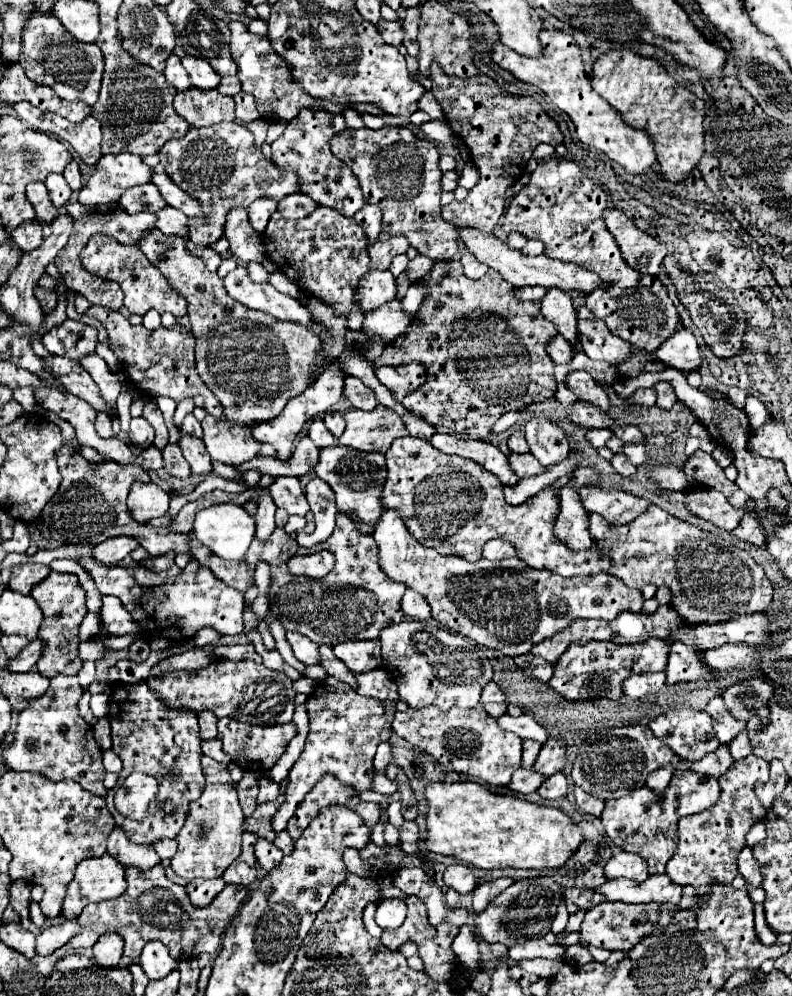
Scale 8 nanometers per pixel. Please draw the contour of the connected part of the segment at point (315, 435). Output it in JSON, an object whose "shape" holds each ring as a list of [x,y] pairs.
{"shape":[[[319,417],[311,421],[311,425],[309,425],[309,437],[313,439],[313,443],[315,443],[319,449],[337,443],[337,439],[331,435],[331,431],[327,431],[323,419],[319,419]]]}

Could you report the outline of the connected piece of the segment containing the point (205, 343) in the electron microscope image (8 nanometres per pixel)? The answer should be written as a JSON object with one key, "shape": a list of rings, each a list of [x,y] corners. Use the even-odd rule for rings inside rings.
{"shape":[[[151,227],[137,247],[145,257],[159,267],[171,287],[179,291],[189,303],[191,333],[197,337],[197,373],[215,393],[223,407],[223,419],[203,419],[203,443],[211,459],[239,465],[253,459],[261,443],[253,439],[251,427],[263,421],[271,421],[279,415],[279,377],[309,377],[311,371],[325,371],[327,361],[321,359],[321,341],[297,323],[285,323],[273,319],[271,325],[257,327],[255,311],[235,303],[217,273],[207,271],[205,263],[191,255],[185,247],[185,239],[179,235],[163,235]],[[317,363],[321,363],[317,367]]]}

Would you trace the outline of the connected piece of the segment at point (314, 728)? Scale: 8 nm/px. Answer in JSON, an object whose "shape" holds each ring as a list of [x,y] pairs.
{"shape":[[[327,675],[325,681],[319,681],[315,685],[315,691],[305,701],[309,715],[307,743],[301,757],[289,773],[287,803],[277,811],[277,815],[271,821],[271,827],[275,831],[283,831],[287,827],[287,821],[291,819],[297,805],[325,773],[335,775],[339,781],[349,783],[359,791],[369,791],[373,787],[373,757],[377,745],[389,741],[391,737],[391,721],[397,711],[395,705],[397,703],[391,699],[379,701],[375,697],[363,697],[357,691],[353,691],[347,683],[341,683],[331,675]]]}

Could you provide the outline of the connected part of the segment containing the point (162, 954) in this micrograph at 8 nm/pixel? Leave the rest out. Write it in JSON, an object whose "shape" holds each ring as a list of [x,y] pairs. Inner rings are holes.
{"shape":[[[149,941],[139,957],[139,965],[143,967],[143,971],[147,973],[149,979],[163,979],[167,977],[167,973],[175,971],[179,967],[177,959],[173,959],[167,951],[167,947],[163,947],[163,943],[159,941]]]}

